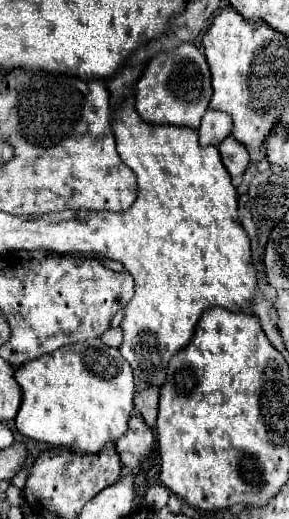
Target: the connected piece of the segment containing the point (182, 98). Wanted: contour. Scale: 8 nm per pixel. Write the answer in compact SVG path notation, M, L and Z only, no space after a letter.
M183 42L179 48L161 52L149 62L145 74L137 82L135 110L149 124L199 128L201 116L209 108L211 96L211 74L201 48L197 48L193 42Z

